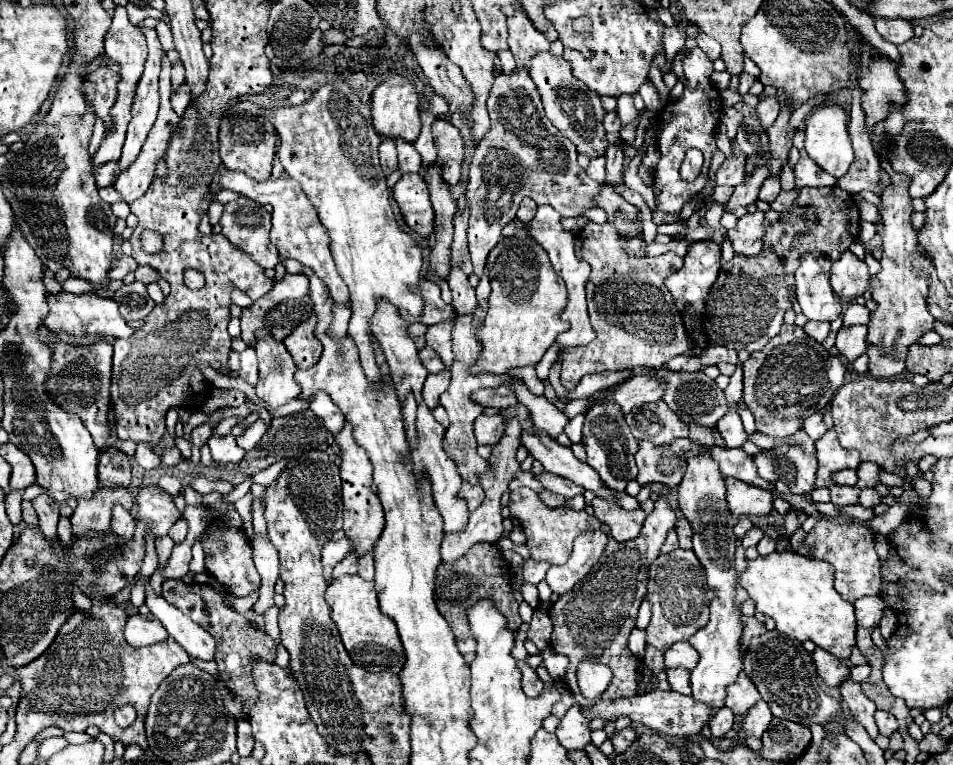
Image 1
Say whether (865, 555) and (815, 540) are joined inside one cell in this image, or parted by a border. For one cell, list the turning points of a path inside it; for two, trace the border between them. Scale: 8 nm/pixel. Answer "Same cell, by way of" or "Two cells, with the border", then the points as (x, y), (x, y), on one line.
Same cell, by way of (838, 554)

